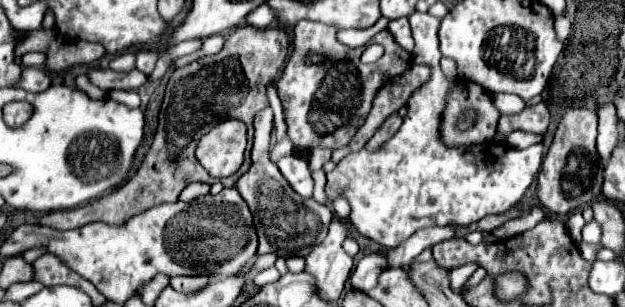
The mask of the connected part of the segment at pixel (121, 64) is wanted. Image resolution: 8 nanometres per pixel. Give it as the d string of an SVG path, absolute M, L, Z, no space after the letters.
M124 52L118 58L114 58L110 62L110 70L118 70L118 72L128 72L134 68L134 52Z

